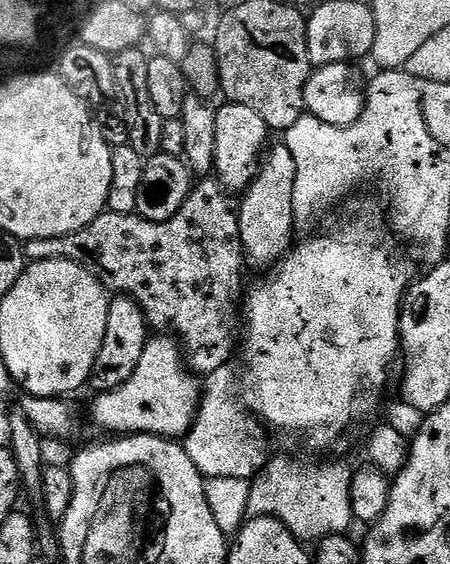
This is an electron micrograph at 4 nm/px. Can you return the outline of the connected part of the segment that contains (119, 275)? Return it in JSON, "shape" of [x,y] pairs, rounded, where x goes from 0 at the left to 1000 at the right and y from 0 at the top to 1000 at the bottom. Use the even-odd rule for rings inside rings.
{"shape":[[[471,314],[456,316],[451,321],[424,333],[413,349],[413,356],[404,363],[404,371],[396,371],[396,378],[387,378],[387,385],[378,385],[378,392],[367,395],[336,395],[322,388],[304,385],[300,379],[264,381],[251,374],[233,372],[231,379],[220,381],[200,399],[191,399],[171,417],[147,417],[138,424],[73,424],[60,433],[62,445],[58,452],[64,461],[84,459],[167,459],[178,472],[189,473],[202,488],[211,488],[222,496],[222,504],[242,518],[264,520],[269,525],[293,530],[296,535],[311,544],[311,553],[320,557],[329,571],[331,582],[347,590],[371,590],[376,596],[396,603],[398,613],[404,617],[404,637],[413,645],[416,656],[429,667],[456,668],[480,654],[493,654],[509,649],[516,622],[507,617],[507,606],[516,601],[516,587],[507,582],[507,571],[516,566],[516,557],[529,551],[529,523],[524,530],[524,507],[533,502],[533,466],[538,473],[538,452],[529,443],[529,399],[524,397],[524,378],[518,362],[507,362],[509,348],[484,330],[482,319]]]}

